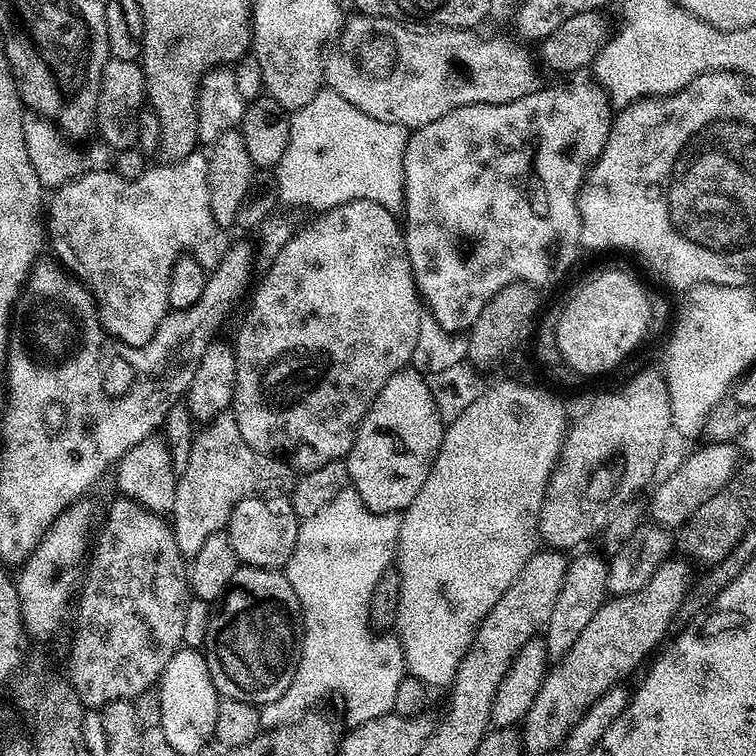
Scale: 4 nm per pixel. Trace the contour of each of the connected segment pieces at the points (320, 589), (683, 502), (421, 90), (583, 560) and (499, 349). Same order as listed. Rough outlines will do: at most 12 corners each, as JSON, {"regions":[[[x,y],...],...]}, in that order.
{"regions":[[[343,488],[301,520],[286,565],[300,661],[261,729],[327,696],[348,726],[406,677],[368,611],[400,516]],[[708,442],[651,489],[650,516],[679,529],[736,472],[735,443]],[[352,14],[326,84],[409,130],[541,87],[476,30]],[[599,555],[573,559],[542,633],[561,660],[608,591]],[[508,284],[466,336],[467,363],[488,372],[533,335],[535,287]]]}

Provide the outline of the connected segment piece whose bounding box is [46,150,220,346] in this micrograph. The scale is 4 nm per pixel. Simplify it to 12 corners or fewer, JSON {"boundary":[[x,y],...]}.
{"boundary":[[200,150],[51,193],[50,248],[101,327],[145,345],[154,236],[220,261]]}

